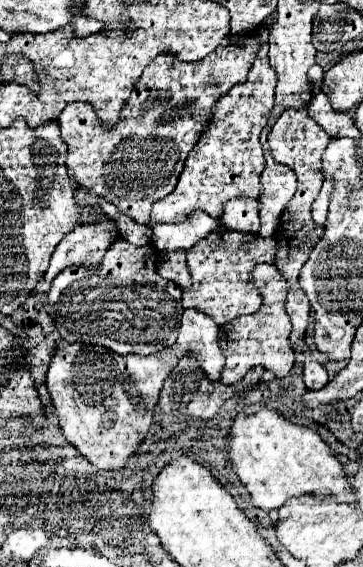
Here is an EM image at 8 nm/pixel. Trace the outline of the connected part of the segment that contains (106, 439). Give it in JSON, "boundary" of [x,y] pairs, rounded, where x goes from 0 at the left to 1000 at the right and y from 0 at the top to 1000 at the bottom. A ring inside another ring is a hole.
{"boundary":[[[523,543],[501,554],[490,600],[413,628],[353,624],[331,628],[264,607],[154,603],[154,624],[127,660],[127,684],[143,698],[160,751],[176,772],[275,829],[336,825],[347,808],[375,797],[380,783],[413,758],[424,716],[457,663],[485,649],[485,638],[529,617],[579,670],[601,670],[617,649],[617,628],[601,614],[595,568]]]}

